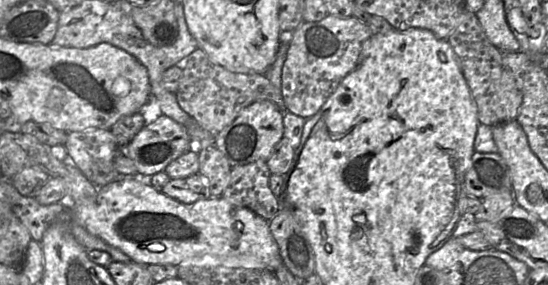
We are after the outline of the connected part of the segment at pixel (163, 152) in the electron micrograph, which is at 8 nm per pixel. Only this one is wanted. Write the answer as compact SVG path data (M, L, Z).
M147 103L140 112L145 117L146 126L126 146L127 157L136 166L136 176L145 180L164 171L173 160L190 151L190 138L184 125L155 111L151 103Z

